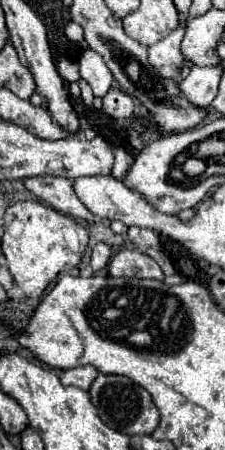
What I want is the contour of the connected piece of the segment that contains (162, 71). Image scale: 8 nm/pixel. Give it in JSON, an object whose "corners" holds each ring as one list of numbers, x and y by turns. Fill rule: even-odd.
{"corners":[[180,24,180,28,176,28,166,38,162,38,160,42,156,42,154,46,148,48,150,64,154,66,154,70,160,76,178,80,178,76,184,68,184,56,180,52,182,36,184,36,184,24]]}

